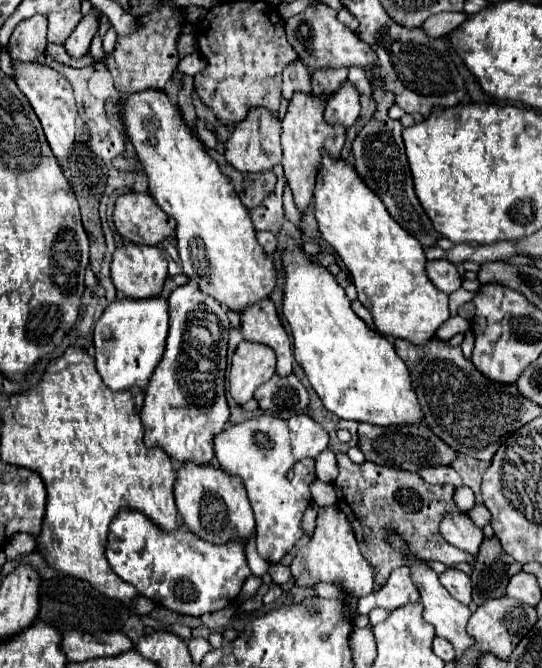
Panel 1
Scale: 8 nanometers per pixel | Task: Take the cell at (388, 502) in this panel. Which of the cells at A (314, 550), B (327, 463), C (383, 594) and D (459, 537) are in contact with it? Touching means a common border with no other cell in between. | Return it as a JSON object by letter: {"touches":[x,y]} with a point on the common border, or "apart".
{"A":{"touches":[358,543]},"B":{"touches":[338,469]},"C":{"touches":[389,575]},"D":{"touches":[447,540]}}

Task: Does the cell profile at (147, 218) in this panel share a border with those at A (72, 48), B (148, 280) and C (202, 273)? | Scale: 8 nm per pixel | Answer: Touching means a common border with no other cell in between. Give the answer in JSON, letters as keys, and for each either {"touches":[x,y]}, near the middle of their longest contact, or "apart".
{"A":"apart","B":{"touches":[140,244]},"C":{"touches":[163,210]}}

